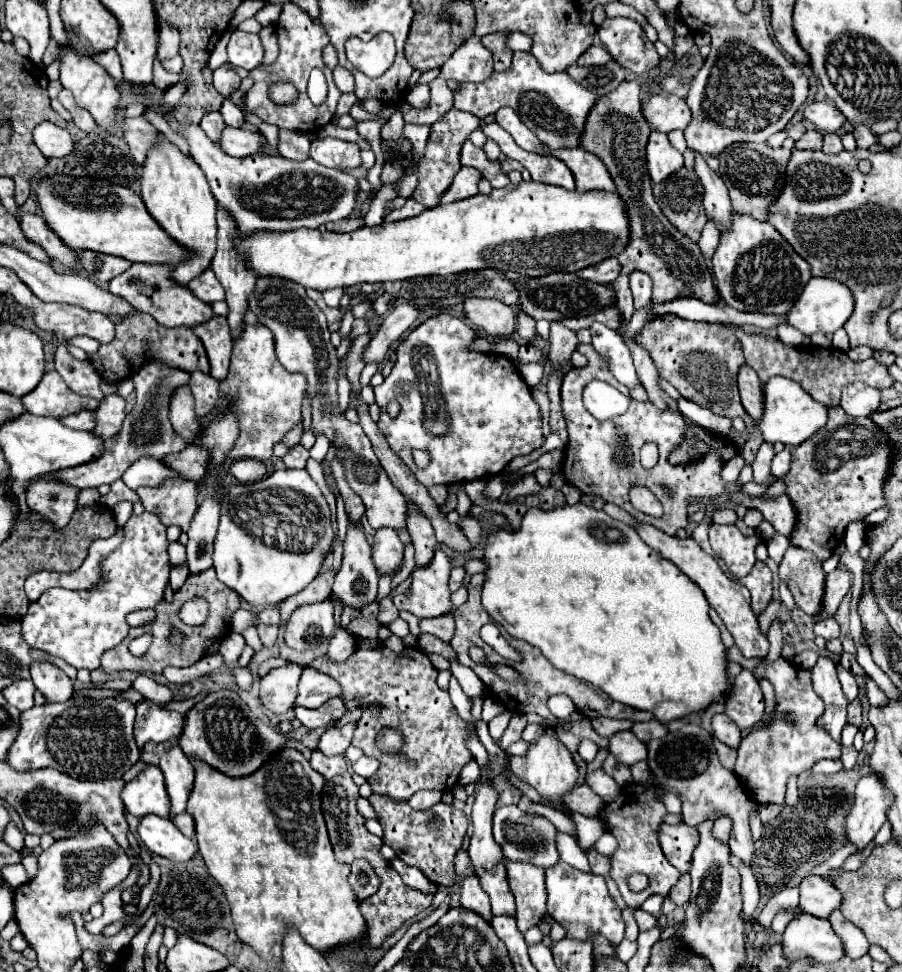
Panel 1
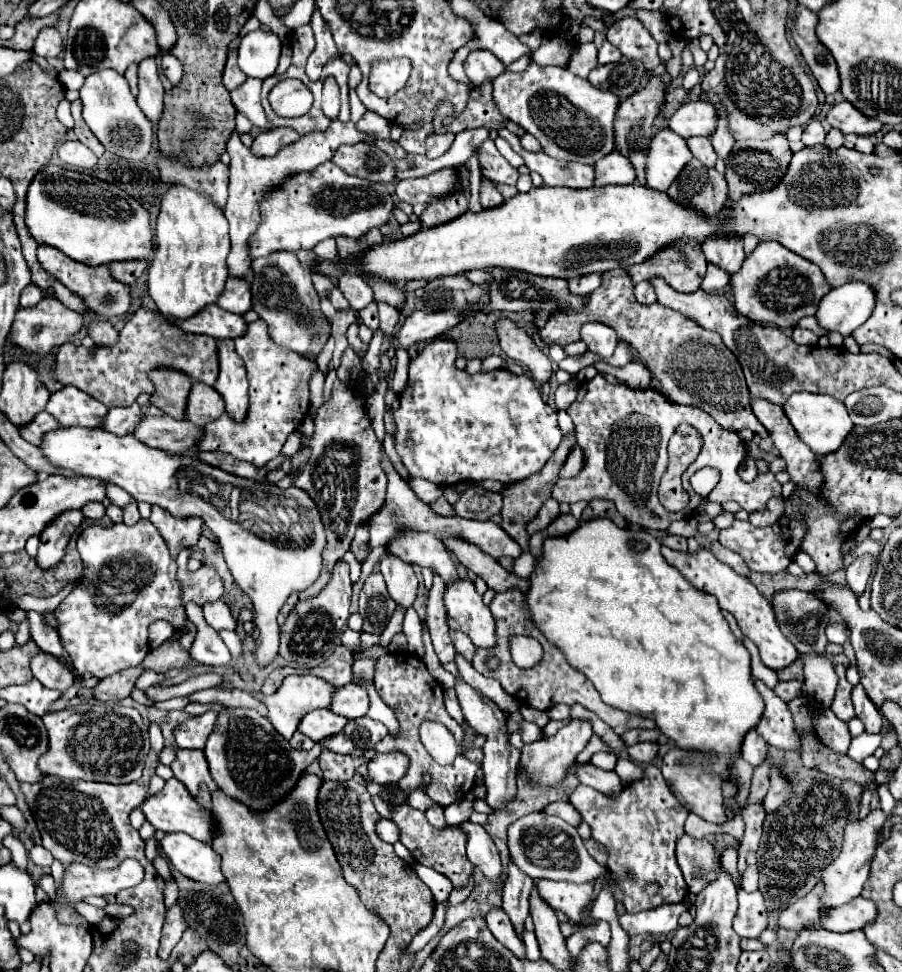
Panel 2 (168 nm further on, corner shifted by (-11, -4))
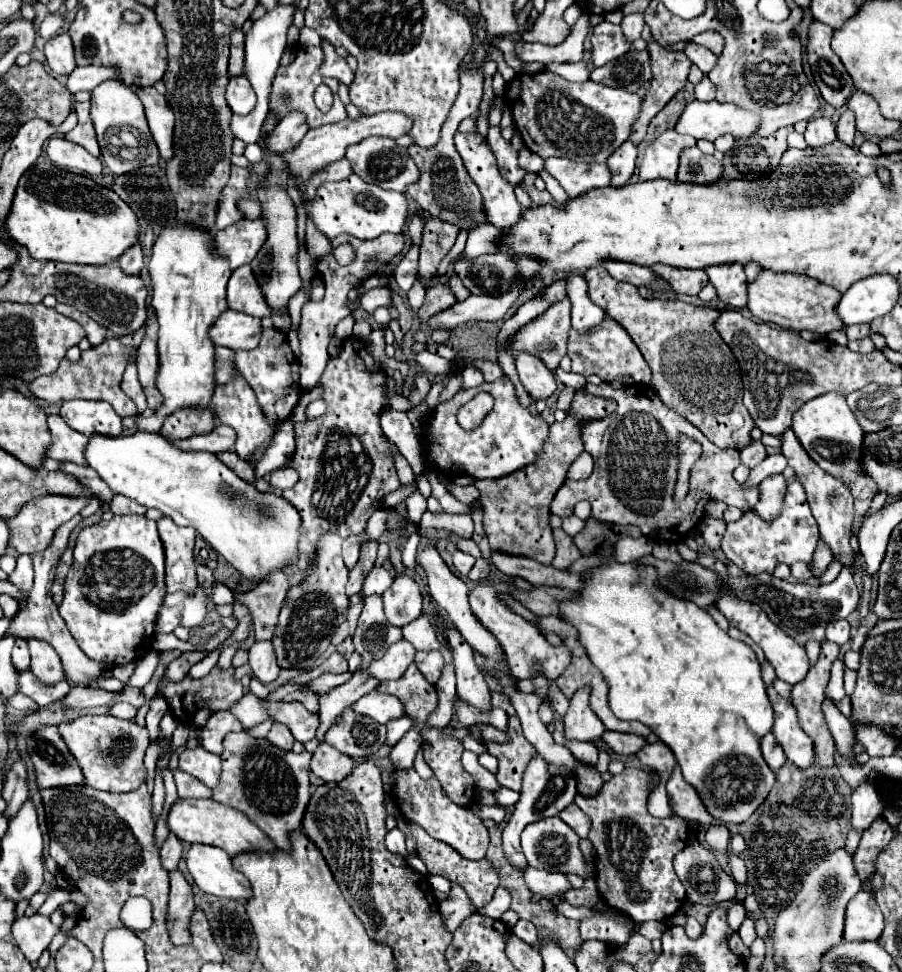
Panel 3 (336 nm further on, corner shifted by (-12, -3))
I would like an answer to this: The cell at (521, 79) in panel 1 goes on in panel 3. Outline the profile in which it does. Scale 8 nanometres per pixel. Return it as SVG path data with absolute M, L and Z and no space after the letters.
M550 71L516 77L508 85L506 103L512 109L516 131L522 133L520 137L530 151L542 159L568 157L584 163L606 161L630 137L642 107L636 93L594 81L570 83Z

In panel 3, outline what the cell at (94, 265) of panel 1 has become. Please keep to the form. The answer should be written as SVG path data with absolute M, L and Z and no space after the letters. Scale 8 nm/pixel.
M134 243L130 249L126 249L124 255L120 255L118 261L120 261L120 267L122 267L124 273L128 273L128 275L140 275L142 265L144 265L140 243Z

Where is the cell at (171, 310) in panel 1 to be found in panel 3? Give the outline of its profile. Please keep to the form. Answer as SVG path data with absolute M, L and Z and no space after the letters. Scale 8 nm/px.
M224 311L220 319L210 329L210 337L216 345L228 347L228 349L254 349L260 343L262 337L262 325L260 319L250 317L246 313L238 311Z

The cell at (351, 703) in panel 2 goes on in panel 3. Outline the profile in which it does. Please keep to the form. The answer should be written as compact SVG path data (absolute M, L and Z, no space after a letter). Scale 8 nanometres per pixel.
M372 691L372 693L364 695L364 699L356 701L352 705L352 709L360 711L366 717L376 719L382 725L386 725L392 719L400 719L406 715L406 709L404 709L400 699L396 699L394 695L380 693L380 691Z

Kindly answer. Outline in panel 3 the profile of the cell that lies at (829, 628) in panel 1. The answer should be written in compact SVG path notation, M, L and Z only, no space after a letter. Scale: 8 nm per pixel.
M846 619L832 621L826 627L826 641L832 641L836 645L844 645L850 639L850 623Z

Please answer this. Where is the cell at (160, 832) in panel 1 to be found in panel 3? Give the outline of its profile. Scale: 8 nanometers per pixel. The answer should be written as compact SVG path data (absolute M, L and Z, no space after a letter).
M190 845L186 863L194 883L204 893L242 901L252 897L248 879L232 867L232 857L226 851L208 845Z

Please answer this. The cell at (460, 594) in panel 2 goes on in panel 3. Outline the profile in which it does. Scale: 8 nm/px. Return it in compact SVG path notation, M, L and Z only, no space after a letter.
M478 585L474 591L470 591L470 607L478 615L480 623L488 631L492 631L496 635L496 639L500 639L500 645L504 647L504 655L508 659L510 671L512 671L512 675L516 675L516 679L532 679L536 675L544 675L546 679L554 681L568 669L570 659L572 659L570 649L564 643L558 647L550 645L544 639L544 635L530 621L516 615L500 599L500 593L492 585Z

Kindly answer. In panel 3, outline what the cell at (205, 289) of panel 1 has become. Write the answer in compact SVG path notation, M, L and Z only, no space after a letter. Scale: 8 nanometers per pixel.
M242 265L232 271L228 281L228 307L260 319L272 315L272 309L266 303L266 297L256 283L250 265Z

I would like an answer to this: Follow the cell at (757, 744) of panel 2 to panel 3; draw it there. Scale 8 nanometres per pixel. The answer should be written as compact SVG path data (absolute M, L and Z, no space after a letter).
M768 733L762 739L762 755L764 755L768 767L772 767L772 771L778 771L786 763L784 749L778 745L778 741L776 741L776 737L772 733Z

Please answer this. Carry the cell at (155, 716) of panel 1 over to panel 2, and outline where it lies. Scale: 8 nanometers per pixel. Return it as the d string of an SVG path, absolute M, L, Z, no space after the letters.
M205 712L201 716L191 716L181 726L173 730L175 744L179 748L197 748L203 750L203 744L207 742L207 736L211 734L215 726L217 712Z

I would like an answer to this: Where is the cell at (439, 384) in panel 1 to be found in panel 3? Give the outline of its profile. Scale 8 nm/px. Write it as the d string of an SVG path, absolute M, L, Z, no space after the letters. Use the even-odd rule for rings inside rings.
M506 377L494 383L486 383L486 387L458 391L454 399L440 403L434 415L436 417L432 417L432 421L436 423L424 425L426 433L422 437L422 445L426 451L428 463L448 479L456 475L470 475L474 479L498 479L508 473L514 473L536 459L536 455L544 447L548 429L550 429L550 425L540 415L532 415L528 409L524 409L518 403L514 387ZM480 391L486 391L494 397L494 409L486 415L484 423L478 429L464 431L456 423L456 411L472 397L476 397L476 393Z

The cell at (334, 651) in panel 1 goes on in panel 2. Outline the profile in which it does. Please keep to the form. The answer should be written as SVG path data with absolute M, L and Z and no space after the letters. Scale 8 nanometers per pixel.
M345 630L343 632L343 636L341 636L341 644L345 646L345 648L349 648L351 652L353 650L357 650L359 646L361 646L361 640L359 640L359 632L355 632L355 630Z

